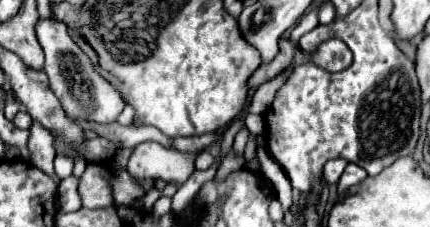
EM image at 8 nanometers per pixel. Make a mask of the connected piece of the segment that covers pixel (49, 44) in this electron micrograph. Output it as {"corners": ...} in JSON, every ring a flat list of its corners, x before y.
{"corners":[[39,20,35,26,37,32,37,40,45,52,45,66,43,70,49,76,51,88,55,92,55,96,59,98,63,110,79,120,95,120,101,124,109,124,115,122,117,116,121,114,121,110,125,108,119,92,105,82,103,76,99,76,89,58,79,50,79,46,75,44,75,40,67,34,67,26,61,22,53,22,53,20]]}

